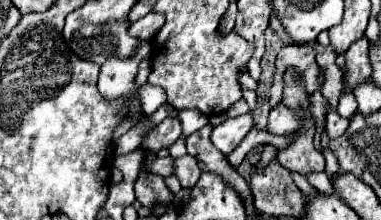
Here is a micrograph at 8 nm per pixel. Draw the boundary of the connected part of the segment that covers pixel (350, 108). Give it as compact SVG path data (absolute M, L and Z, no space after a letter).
M353 92L343 93L340 96L337 112L342 117L350 118L352 117L358 109L358 104L356 102Z

